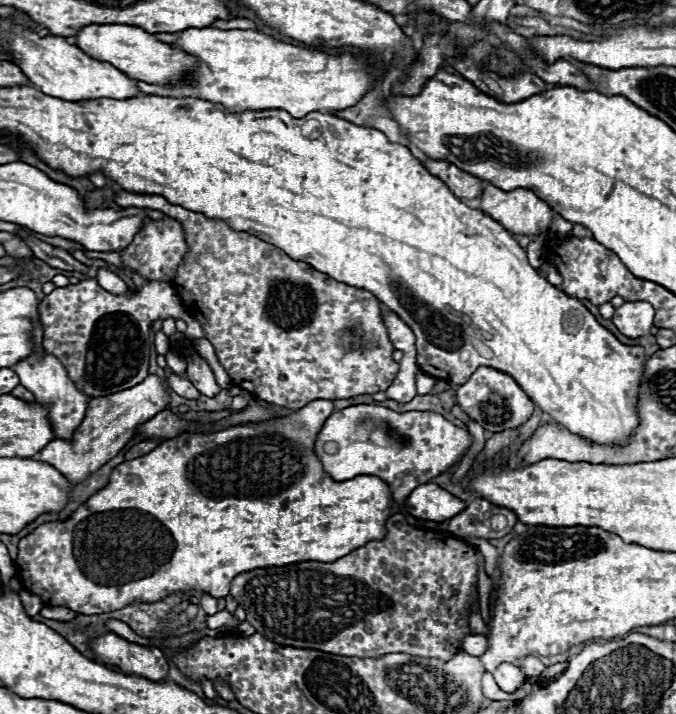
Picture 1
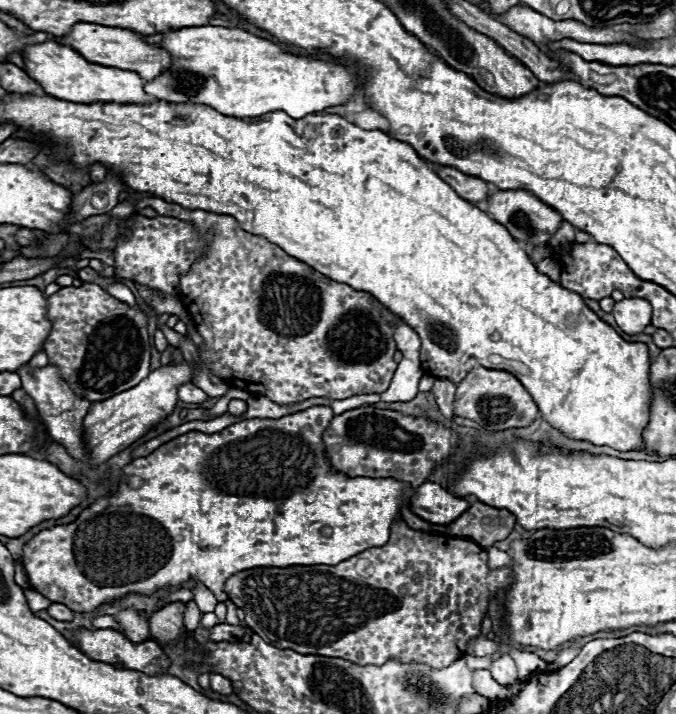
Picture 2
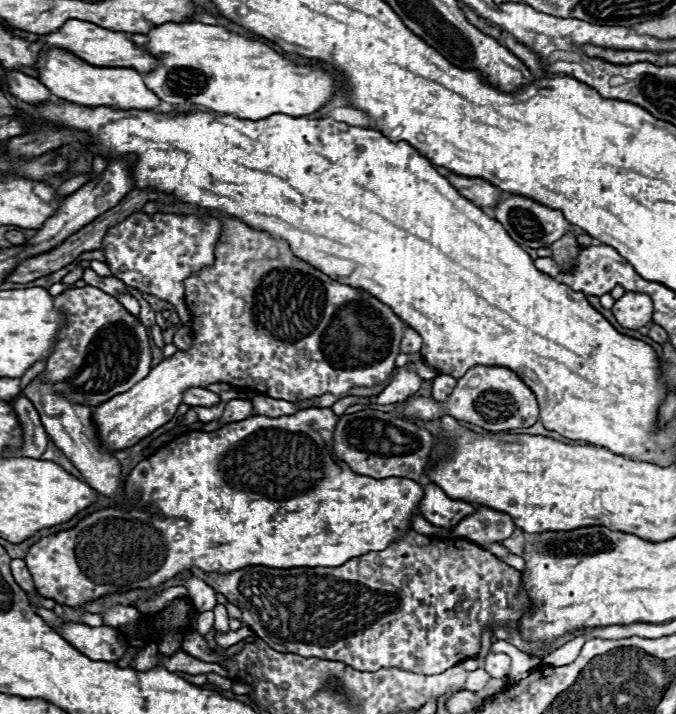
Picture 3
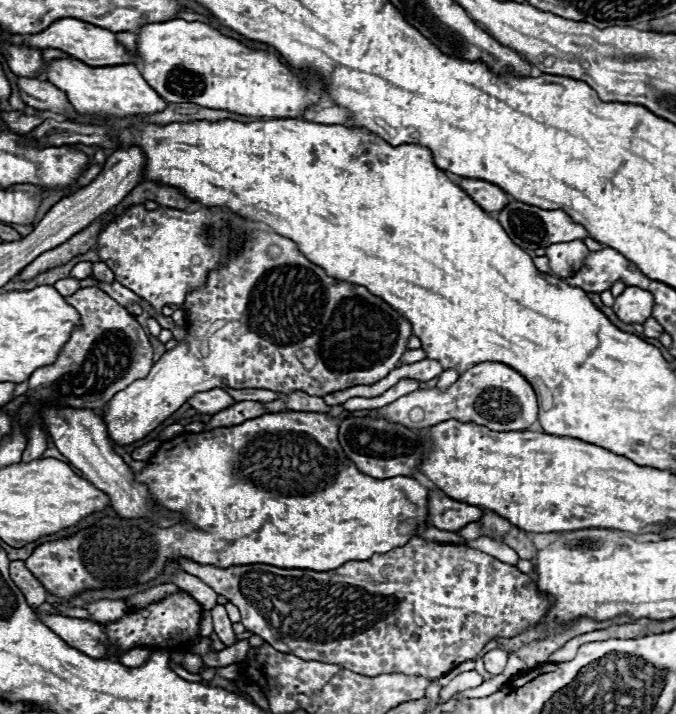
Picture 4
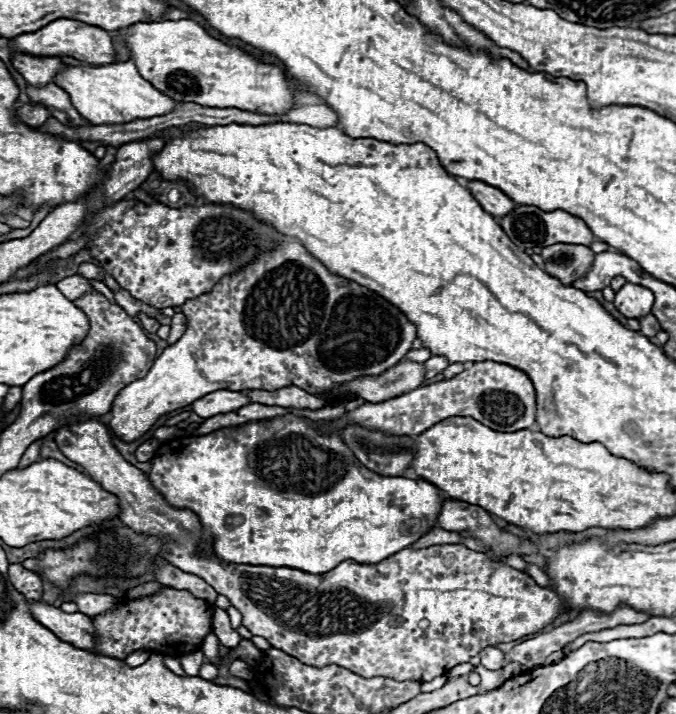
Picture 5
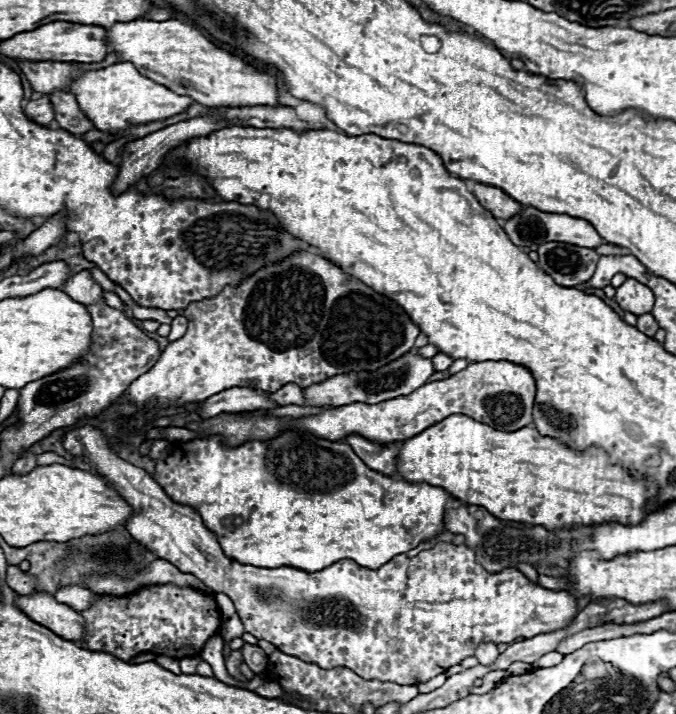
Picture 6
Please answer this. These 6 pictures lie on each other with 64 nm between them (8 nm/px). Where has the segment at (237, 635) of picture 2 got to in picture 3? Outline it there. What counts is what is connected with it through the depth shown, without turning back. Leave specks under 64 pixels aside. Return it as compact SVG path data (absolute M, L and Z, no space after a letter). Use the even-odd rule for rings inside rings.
M243 626L237 631L230 630L227 633L216 633L215 640L219 646L228 648L243 639L254 636L254 633L246 626Z

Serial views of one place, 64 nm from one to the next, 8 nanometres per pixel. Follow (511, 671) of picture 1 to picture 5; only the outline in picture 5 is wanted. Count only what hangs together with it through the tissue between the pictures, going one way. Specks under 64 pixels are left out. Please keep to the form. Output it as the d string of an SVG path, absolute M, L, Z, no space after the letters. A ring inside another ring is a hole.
M488 646L480 652L482 658L482 666L486 666L488 670L502 670L504 664L504 652L498 650L496 646Z

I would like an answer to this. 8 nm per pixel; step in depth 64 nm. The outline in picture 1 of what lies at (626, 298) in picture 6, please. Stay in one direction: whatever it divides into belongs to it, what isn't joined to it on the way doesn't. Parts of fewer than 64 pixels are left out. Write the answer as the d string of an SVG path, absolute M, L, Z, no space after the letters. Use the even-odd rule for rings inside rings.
M624 302L616 308L612 322L626 338L644 338L654 326L654 308L648 302Z

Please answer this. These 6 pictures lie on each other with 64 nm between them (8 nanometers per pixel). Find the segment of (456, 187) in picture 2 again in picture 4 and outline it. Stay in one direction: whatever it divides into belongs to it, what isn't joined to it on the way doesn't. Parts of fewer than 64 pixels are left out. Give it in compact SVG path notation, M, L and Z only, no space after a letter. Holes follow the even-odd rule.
M462 178L458 186L486 212L500 212L504 204L510 202L504 190L496 188L494 184L488 184L484 180L472 180L472 178Z

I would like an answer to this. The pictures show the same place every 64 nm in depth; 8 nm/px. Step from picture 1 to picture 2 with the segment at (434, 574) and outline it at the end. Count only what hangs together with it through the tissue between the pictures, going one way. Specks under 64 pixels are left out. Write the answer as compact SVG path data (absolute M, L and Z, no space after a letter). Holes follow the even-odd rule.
M398 518L392 522L390 528L390 540L380 546L380 548L368 548L356 556L350 556L348 560L342 560L336 566L288 566L288 568L250 568L244 572L234 574L228 582L226 582L226 592L230 596L230 600L242 608L246 612L246 620L244 624L250 626L258 636L262 636L268 644L276 646L276 648L290 648L296 652L316 652L320 656L332 656L332 658L344 658L350 660L354 664L384 664L384 660L396 658L400 662L424 662L430 668L444 668L448 664L452 664L452 660L460 658L466 652L466 646L472 638L480 636L480 622L484 618L484 612L488 608L488 602L492 596L500 598L500 604L504 602L504 592L510 588L512 584L512 570L510 568L496 568L496 570L488 570L488 556L486 552L464 538L452 538L452 536L436 536L436 534L428 534L428 532L420 532L420 530L412 530L408 528L408 524Z

